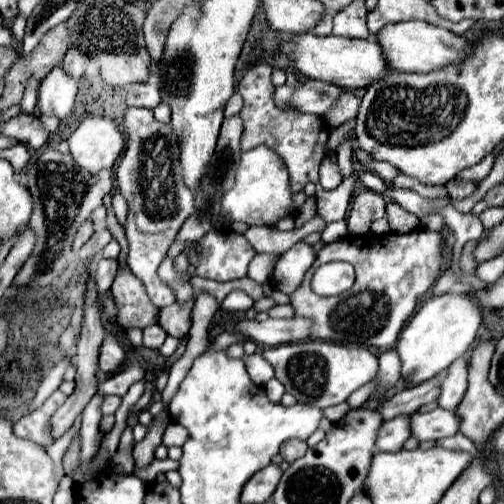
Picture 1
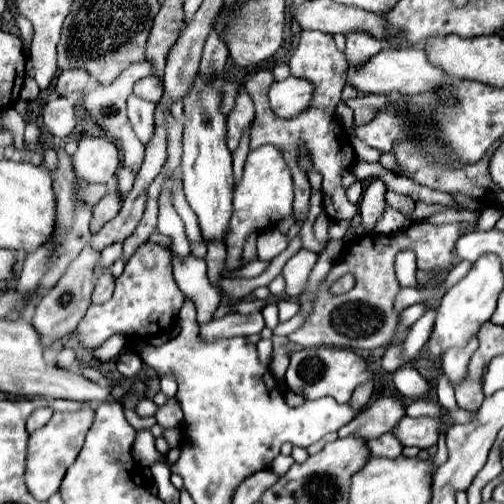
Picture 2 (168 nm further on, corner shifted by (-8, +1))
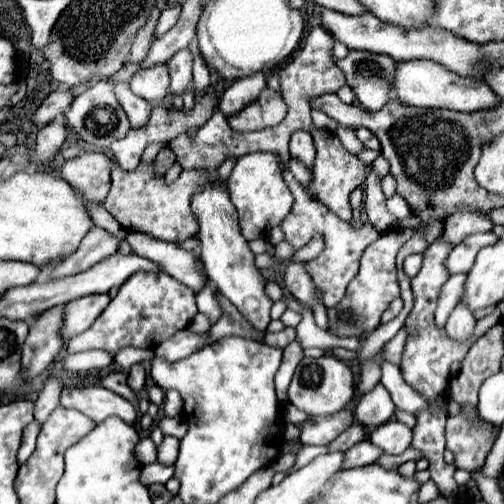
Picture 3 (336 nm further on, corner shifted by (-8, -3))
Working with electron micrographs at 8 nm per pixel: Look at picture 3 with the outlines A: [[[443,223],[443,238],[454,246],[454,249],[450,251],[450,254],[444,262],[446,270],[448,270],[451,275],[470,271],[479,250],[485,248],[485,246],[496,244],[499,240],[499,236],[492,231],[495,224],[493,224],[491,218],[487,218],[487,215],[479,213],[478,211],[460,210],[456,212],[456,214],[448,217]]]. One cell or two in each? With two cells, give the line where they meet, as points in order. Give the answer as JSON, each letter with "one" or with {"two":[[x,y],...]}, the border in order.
{"A":{"two":[[491,231],[472,233],[461,239],[454,246]]}}

